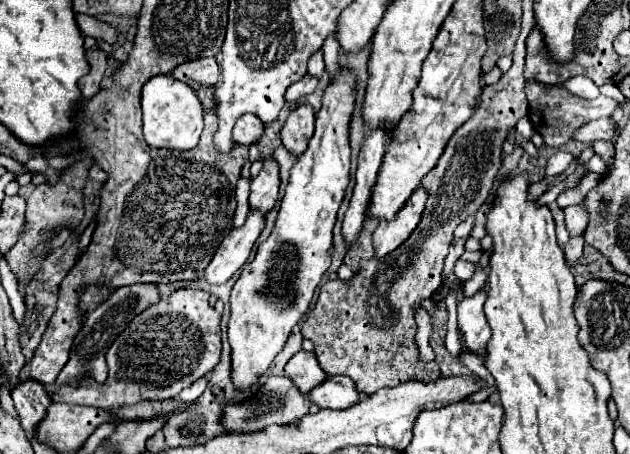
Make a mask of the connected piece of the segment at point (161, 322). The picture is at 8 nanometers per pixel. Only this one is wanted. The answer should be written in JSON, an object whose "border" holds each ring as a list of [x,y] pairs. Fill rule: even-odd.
{"border":[[[187,288],[177,290],[159,304],[149,306],[117,336],[107,350],[109,376],[105,384],[87,381],[79,388],[63,388],[51,396],[53,402],[81,404],[91,408],[115,410],[139,400],[167,400],[183,388],[209,374],[221,354],[221,316],[209,306],[209,292]]]}

